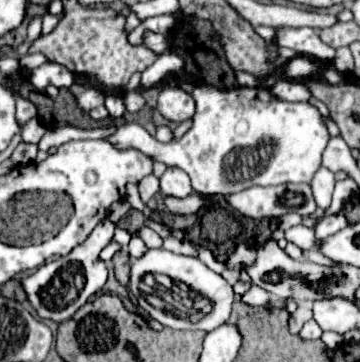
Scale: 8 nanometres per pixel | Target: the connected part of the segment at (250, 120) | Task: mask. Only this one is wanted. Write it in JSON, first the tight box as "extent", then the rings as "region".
{"extent":[106,84,330,196],"region":[[[198,84],[194,86],[192,96],[196,100],[198,118],[192,118],[190,130],[178,142],[162,144],[142,126],[132,126],[132,122],[118,126],[110,136],[106,136],[106,142],[114,144],[114,148],[136,148],[152,160],[182,168],[190,176],[192,188],[208,196],[232,194],[250,186],[286,182],[308,184],[320,168],[320,158],[330,134],[322,114],[310,102],[286,102],[262,86],[236,86],[224,90],[212,84]]]}

